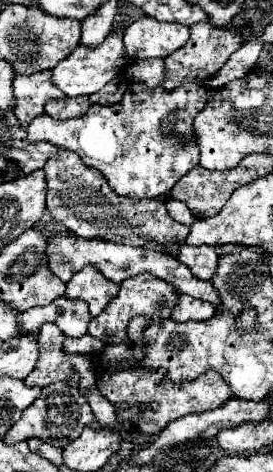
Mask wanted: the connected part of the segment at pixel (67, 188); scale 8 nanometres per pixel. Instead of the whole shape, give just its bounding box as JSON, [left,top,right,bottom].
[44,148,189,246]

